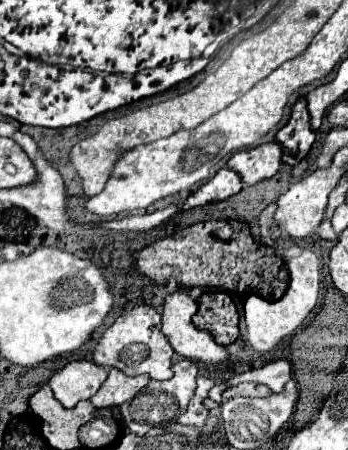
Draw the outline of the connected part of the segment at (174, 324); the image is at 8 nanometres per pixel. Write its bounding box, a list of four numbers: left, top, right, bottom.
[162,289,228,367]

